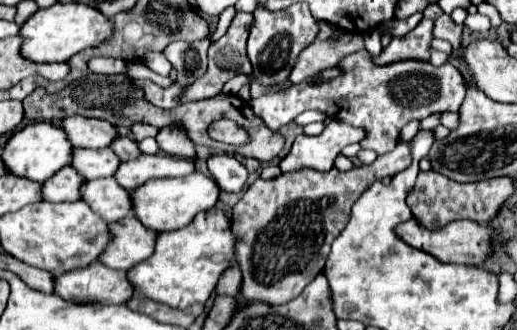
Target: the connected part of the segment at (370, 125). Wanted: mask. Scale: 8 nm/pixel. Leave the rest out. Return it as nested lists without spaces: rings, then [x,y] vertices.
[[[360,50],[346,56],[340,62],[340,68],[344,74],[330,82],[312,84],[310,80],[304,80],[302,84],[296,84],[284,92],[264,94],[252,100],[250,106],[272,130],[278,130],[306,110],[320,110],[326,116],[334,116],[352,126],[368,130],[368,136],[360,142],[362,148],[370,148],[382,156],[396,148],[396,138],[408,122],[424,120],[434,112],[458,112],[466,94],[464,78],[452,64],[434,68],[426,62],[404,60],[380,66],[374,64],[368,50]]]

